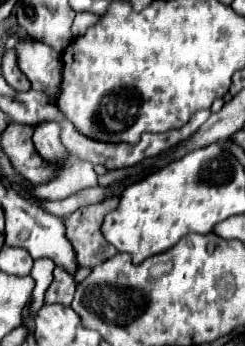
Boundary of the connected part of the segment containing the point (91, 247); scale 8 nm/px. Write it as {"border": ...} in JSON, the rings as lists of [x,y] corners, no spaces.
{"border":[[[107,197],[101,203],[85,205],[65,219],[67,237],[79,257],[79,267],[95,267],[117,253],[117,249],[103,239],[101,225],[105,215],[119,205],[119,197]]]}

